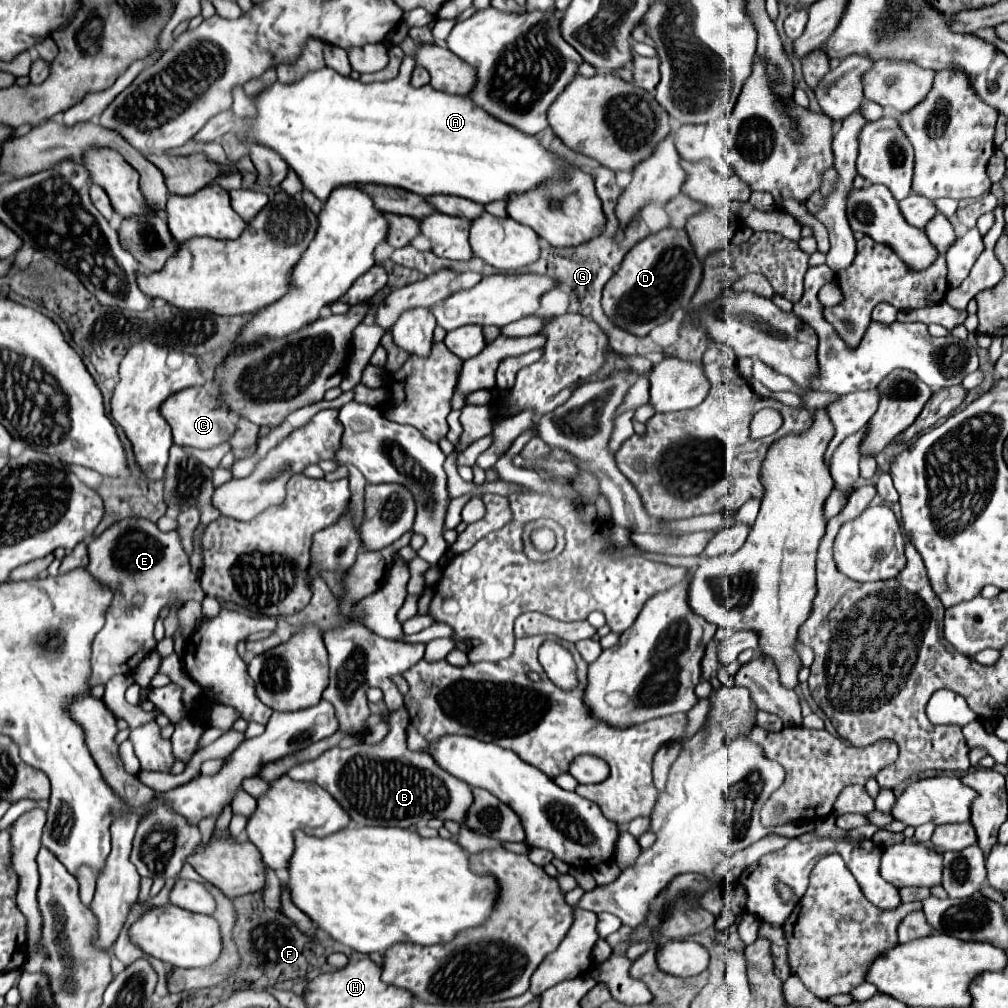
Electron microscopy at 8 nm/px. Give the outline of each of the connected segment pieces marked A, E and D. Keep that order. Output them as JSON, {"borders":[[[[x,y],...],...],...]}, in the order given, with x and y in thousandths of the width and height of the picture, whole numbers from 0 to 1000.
{"borders":[[[[402,56],[398,70],[390,80],[364,84],[348,76],[340,76],[326,66],[307,70],[291,82],[273,80],[249,96],[255,114],[241,116],[237,138],[247,144],[259,144],[275,150],[297,174],[299,182],[318,199],[326,195],[332,184],[344,184],[346,180],[366,180],[374,184],[400,186],[422,195],[439,191],[483,203],[523,191],[547,178],[566,178],[568,166],[561,158],[541,148],[533,136],[521,134],[519,130],[489,118],[485,112],[469,104],[465,96],[447,94],[424,84],[414,88],[408,86],[406,69],[412,66],[410,57]]],[[[122,515],[114,519],[104,529],[94,533],[88,539],[88,561],[86,566],[112,588],[112,596],[104,606],[104,622],[92,634],[92,648],[90,648],[90,670],[88,682],[104,680],[112,670],[132,668],[134,662],[154,644],[156,634],[152,632],[152,620],[160,608],[160,604],[172,594],[201,594],[201,584],[197,580],[197,572],[189,566],[188,553],[182,547],[182,539],[176,527],[160,527],[152,517],[146,515]]],[[[658,227],[654,231],[648,231],[634,239],[618,257],[616,267],[604,277],[604,281],[598,287],[598,309],[612,320],[612,324],[628,330],[628,332],[642,332],[648,324],[660,320],[666,316],[668,309],[674,309],[684,301],[684,297],[689,293],[691,285],[695,281],[695,257],[689,253],[689,247],[684,239],[684,233],[680,227]]]]}

